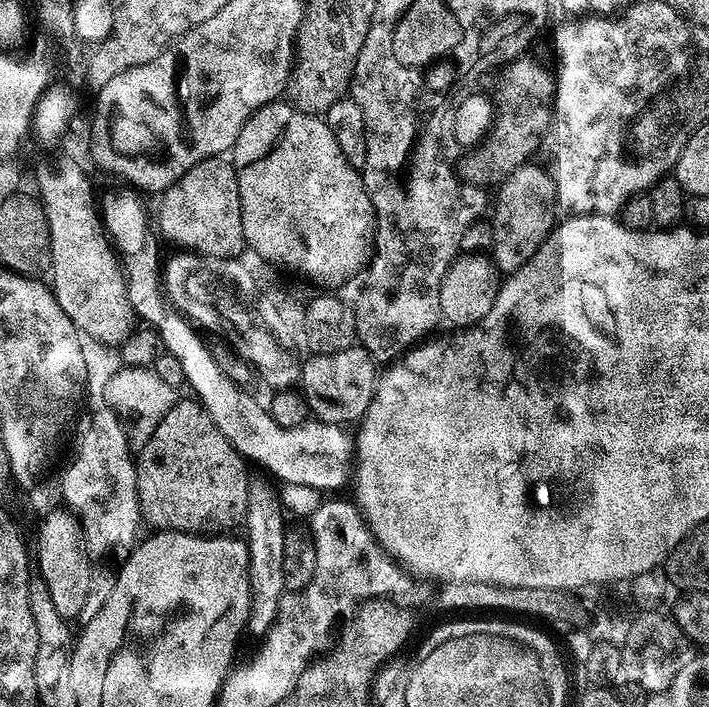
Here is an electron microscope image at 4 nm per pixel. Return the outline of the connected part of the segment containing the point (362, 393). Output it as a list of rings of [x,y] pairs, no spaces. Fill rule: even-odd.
[[[359,346],[338,350],[334,354],[309,355],[300,370],[299,391],[308,403],[309,413],[315,419],[327,424],[341,426],[355,425],[364,417],[370,406],[372,395],[376,393],[378,364],[369,352]]]

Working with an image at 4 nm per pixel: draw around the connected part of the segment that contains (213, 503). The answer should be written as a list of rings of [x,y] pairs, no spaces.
[[[195,398],[177,399],[175,406],[158,422],[154,434],[139,449],[135,457],[136,490],[140,503],[140,515],[152,530],[171,530],[191,534],[224,534],[235,526],[243,525],[246,514],[246,494],[250,479],[249,465],[234,446],[214,426],[214,418]]]

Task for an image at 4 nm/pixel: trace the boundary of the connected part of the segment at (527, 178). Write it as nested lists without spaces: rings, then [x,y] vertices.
[[[529,162],[518,166],[499,181],[496,190],[496,209],[490,216],[493,228],[490,259],[501,273],[511,274],[517,272],[526,262],[530,262],[530,258],[534,258],[538,246],[542,246],[542,242],[557,223],[556,187],[547,167],[540,165],[539,168],[535,162]]]

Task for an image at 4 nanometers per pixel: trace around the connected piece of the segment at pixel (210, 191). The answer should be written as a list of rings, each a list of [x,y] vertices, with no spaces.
[[[212,156],[198,162],[178,182],[159,197],[160,228],[158,232],[175,247],[198,256],[212,256],[216,260],[243,257],[246,252],[242,230],[242,206],[238,198],[238,178],[231,159]]]

